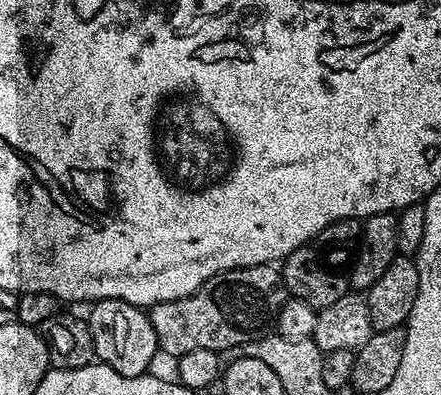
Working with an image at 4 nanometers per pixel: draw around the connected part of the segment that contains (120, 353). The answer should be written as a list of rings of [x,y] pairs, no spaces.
[[[112,298],[92,303],[88,310],[87,321],[93,337],[93,353],[100,361],[128,378],[146,373],[152,367],[149,365],[153,357],[158,357],[159,347],[155,328],[151,328],[151,320],[142,307]]]

